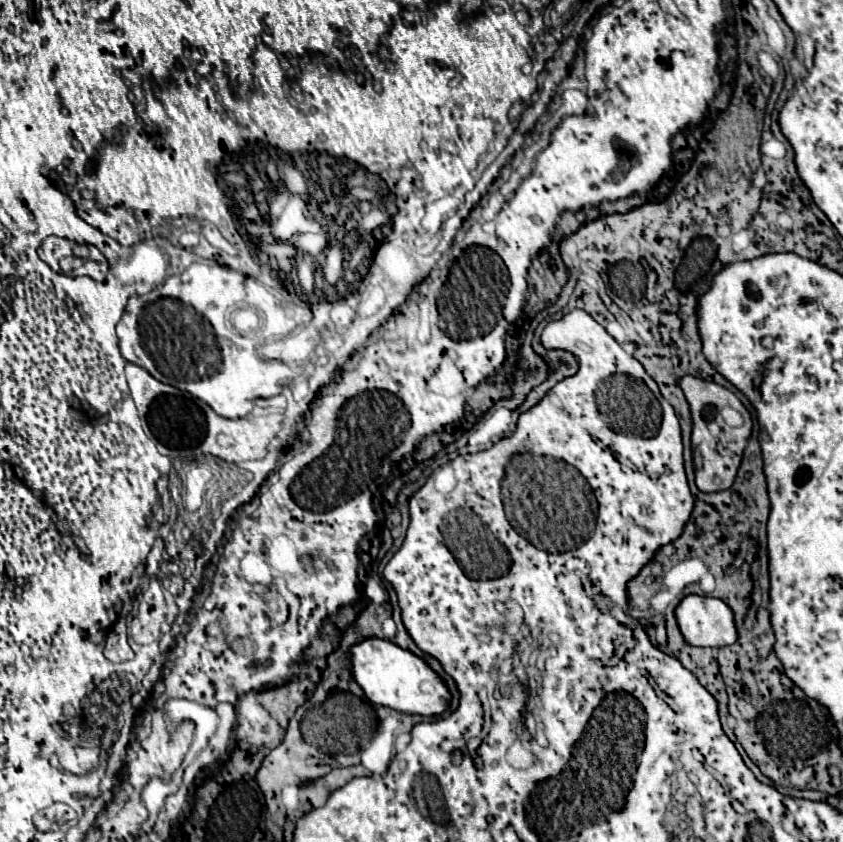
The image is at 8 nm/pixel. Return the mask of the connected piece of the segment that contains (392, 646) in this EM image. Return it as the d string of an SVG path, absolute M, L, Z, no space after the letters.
M369 638L351 648L351 666L357 684L373 704L381 704L405 714L439 716L451 702L451 692L437 672L419 656L403 650L395 642Z

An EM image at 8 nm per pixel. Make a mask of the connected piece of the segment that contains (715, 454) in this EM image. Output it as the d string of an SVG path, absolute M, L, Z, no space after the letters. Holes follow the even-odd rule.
M685 376L685 378L681 378L681 390L685 392L685 398L687 398L687 402L691 406L691 414L693 414L691 442L693 442L695 450L701 456L701 464L695 470L697 488L701 492L727 490L727 488L731 488L731 484L735 480L735 474L737 474L737 468L741 464L741 456L743 456L743 450L745 450L745 444L751 436L751 416L731 390L727 390L727 388L715 384L715 382ZM725 406L735 408L743 416L743 426L741 428L731 428L731 426L725 424L725 420L721 416L721 410Z

